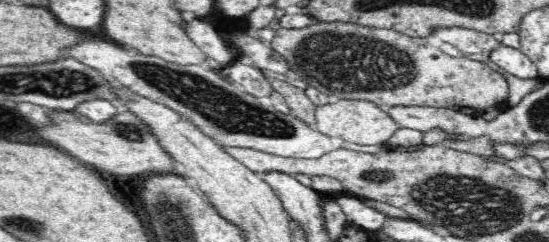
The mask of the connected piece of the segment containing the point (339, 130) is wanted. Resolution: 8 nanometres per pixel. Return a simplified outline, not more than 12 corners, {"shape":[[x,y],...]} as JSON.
{"shape":[[340,99],[316,106],[327,136],[382,145],[399,129],[384,108]]}

